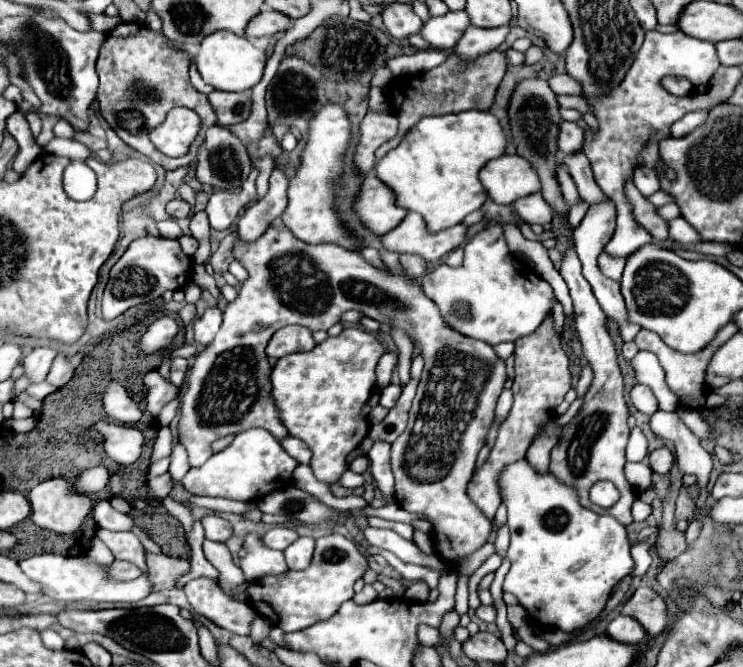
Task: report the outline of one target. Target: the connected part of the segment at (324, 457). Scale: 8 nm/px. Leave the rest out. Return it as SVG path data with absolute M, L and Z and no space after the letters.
M351 327L343 329L339 335L327 337L327 341L315 345L309 353L293 353L281 357L273 367L273 397L277 401L281 421L287 427L289 435L305 441L313 453L311 469L313 475L323 483L335 483L347 471L345 457L361 445L369 431L369 419L363 413L365 403L369 401L375 387L375 367L381 355L385 353L383 345L365 329Z

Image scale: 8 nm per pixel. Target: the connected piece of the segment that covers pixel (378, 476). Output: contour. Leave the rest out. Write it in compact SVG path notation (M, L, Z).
M377 441L373 443L373 447L369 449L367 457L371 461L371 475L377 481L377 487L381 489L383 497L387 501L395 501L395 491L393 491L393 473L391 473L391 465L389 465L389 443Z

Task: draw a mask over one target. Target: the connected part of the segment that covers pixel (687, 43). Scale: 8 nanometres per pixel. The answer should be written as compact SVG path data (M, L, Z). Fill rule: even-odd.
M647 31L645 43L641 45L631 71L625 75L621 85L609 95L589 101L595 107L595 117L599 121L599 131L585 131L583 153L591 161L591 169L601 191L617 205L617 227L615 237L605 245L605 253L611 257L627 259L633 251L651 243L649 233L633 221L631 205L623 195L623 183L633 177L633 169L645 165L659 171L663 167L659 159L659 141L669 137L669 127L673 121L681 119L685 113L695 111L693 95L675 97L661 87L665 75L683 75L693 86L704 84L711 79L720 67L716 48L709 41L689 37L681 31L665 35L659 31ZM655 79L655 81L653 81Z

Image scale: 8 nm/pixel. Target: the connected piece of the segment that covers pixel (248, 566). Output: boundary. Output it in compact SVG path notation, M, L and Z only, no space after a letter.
M247 535L243 546L247 549L247 554L240 560L240 568L242 569L245 579L254 581L263 577L263 575L279 575L287 571L287 563L281 551L273 551L267 549L261 543L259 535Z

